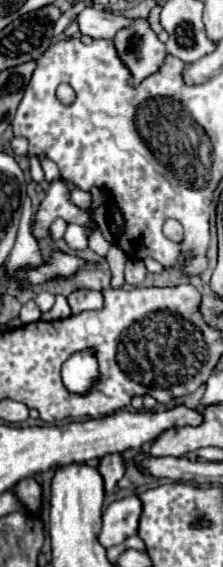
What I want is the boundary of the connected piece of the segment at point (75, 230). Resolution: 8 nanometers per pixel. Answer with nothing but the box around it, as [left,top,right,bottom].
[65,225,87,249]

